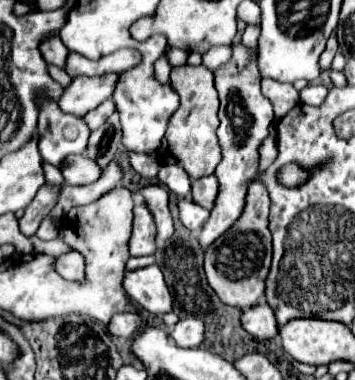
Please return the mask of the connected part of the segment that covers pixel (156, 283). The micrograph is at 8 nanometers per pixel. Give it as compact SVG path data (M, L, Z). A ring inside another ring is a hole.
M158 265L126 271L124 289L138 305L148 309L150 313L162 315L172 311L172 295Z

